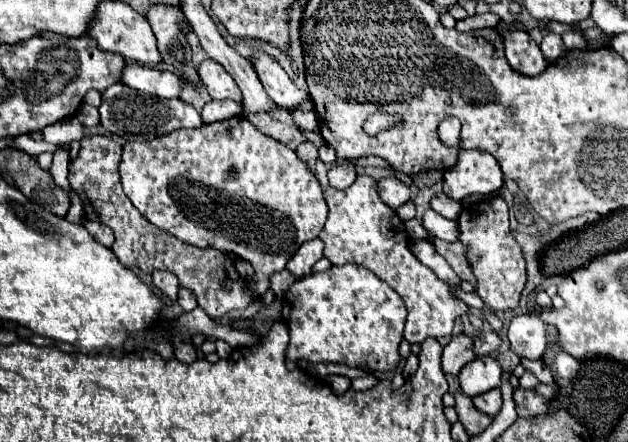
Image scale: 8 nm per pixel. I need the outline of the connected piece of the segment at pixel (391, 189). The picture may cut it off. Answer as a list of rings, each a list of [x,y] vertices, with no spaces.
[[[395,176],[379,180],[377,186],[379,186],[379,196],[381,196],[381,200],[383,200],[387,206],[391,206],[393,210],[397,210],[401,204],[409,202],[409,188],[407,188],[401,180],[397,180]]]

